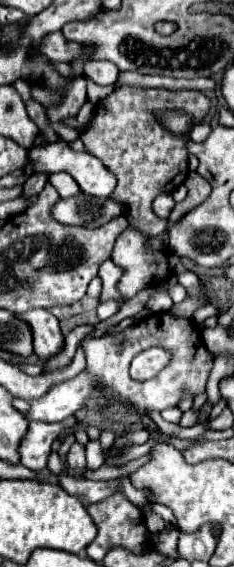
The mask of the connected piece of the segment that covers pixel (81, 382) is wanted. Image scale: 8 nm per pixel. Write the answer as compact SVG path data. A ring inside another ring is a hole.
M162 312L162 316L160 314L146 316L118 334L104 334L100 338L86 336L82 340L82 350L86 356L86 368L76 378L52 386L50 392L46 396L42 396L42 400L32 400L30 412L26 416L28 420L58 422L68 416L74 416L80 410L90 406L94 392L100 392L100 396L96 400L96 408L106 418L116 412L134 412L134 410L142 412L142 414L148 414L150 410L162 412L166 408L178 406L186 394L196 398L198 394L206 392L206 382L208 382L210 370L214 366L214 358L210 356L208 348L204 346L200 328L196 326L196 322L182 318L182 316L174 316L170 312ZM152 346L160 346L172 354L168 366L150 380L144 380L144 382L132 380L128 376L128 366L130 366L132 358L140 350L146 350ZM108 392L118 394L118 398L110 398Z

